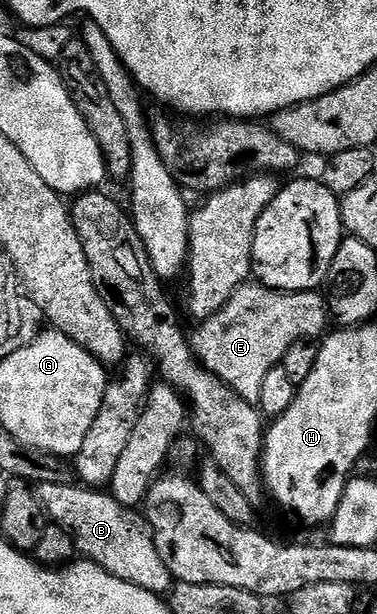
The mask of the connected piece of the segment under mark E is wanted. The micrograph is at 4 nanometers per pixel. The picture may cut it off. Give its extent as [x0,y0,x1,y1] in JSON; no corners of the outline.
[194,283,330,403]

